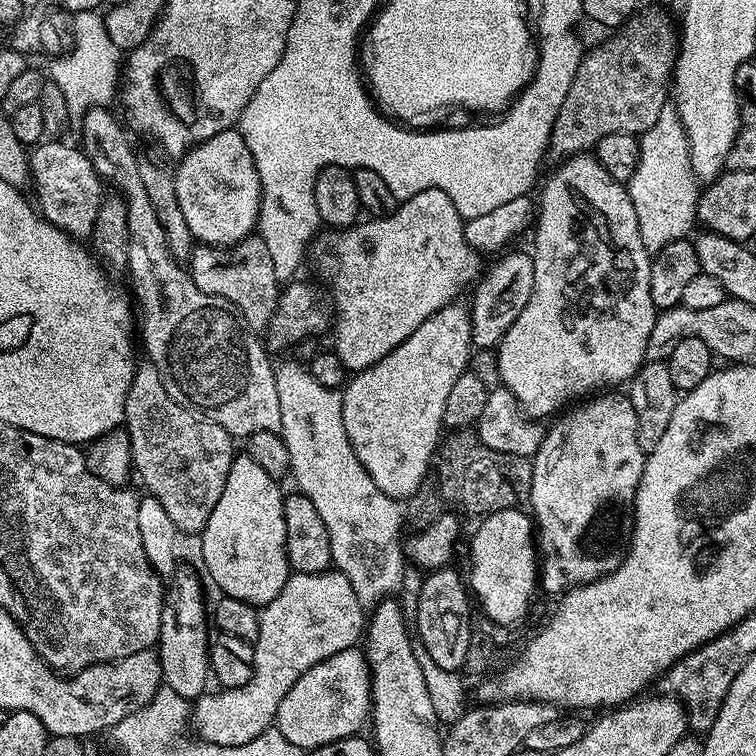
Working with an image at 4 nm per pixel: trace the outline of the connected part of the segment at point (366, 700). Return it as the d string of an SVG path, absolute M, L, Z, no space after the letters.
M359 647L347 648L322 662L318 666L310 666L294 686L286 693L286 698L278 702L278 714L275 727L294 746L302 750L321 748L335 740L345 740L348 736L357 735L363 724L367 725L372 711L372 672L368 669L367 655Z

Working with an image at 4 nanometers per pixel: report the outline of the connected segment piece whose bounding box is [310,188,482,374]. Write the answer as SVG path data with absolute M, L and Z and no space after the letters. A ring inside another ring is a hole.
M431 188L397 203L388 216L364 218L351 228L329 231L328 240L320 238L311 245L311 255L316 255L320 263L320 276L328 280L326 288L334 309L336 332L334 350L349 373L361 372L386 358L386 354L406 342L406 338L410 338L410 334L414 334L430 314L453 303L459 297L456 295L479 274L482 256L468 244L464 223L454 202L450 202L442 190Z

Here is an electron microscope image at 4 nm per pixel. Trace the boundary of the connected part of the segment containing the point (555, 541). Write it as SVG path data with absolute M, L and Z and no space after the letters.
M608 390L569 407L559 417L561 420L545 431L540 449L532 460L528 504L530 516L538 529L538 552L542 557L539 583L548 592L563 594L599 580L613 572L628 554L636 488L644 472L646 449L638 443L638 416L634 414L632 397L628 394L619 396L618 393Z

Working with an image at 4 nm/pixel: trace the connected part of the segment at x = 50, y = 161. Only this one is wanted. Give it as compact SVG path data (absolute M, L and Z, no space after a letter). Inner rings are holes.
M48 138L29 151L28 174L31 187L36 187L34 200L40 215L61 228L67 236L91 237L100 204L106 195L105 189L100 189L102 181L94 170L92 159L79 147L71 148L60 138Z

